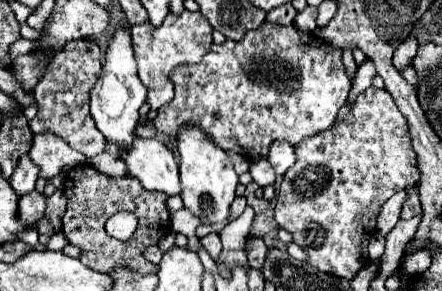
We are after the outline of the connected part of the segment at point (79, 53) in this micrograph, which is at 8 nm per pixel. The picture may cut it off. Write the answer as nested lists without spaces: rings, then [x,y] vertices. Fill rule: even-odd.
[[[82,39],[66,43],[60,55],[52,59],[42,81],[39,81],[34,89],[34,98],[38,101],[38,113],[30,123],[32,133],[52,131],[62,139],[66,139],[72,149],[84,153],[86,157],[94,157],[104,151],[106,139],[102,133],[98,133],[88,109],[90,105],[88,93],[94,87],[94,81],[98,81],[102,71],[100,59],[102,59],[102,51],[96,43],[86,43]]]

